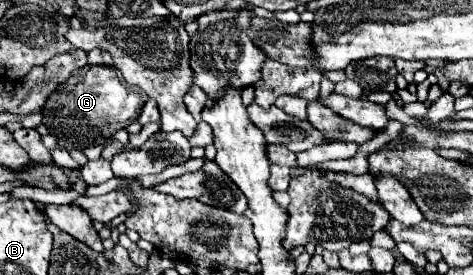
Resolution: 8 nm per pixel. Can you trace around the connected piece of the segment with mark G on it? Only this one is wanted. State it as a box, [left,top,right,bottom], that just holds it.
[41,66,143,150]

